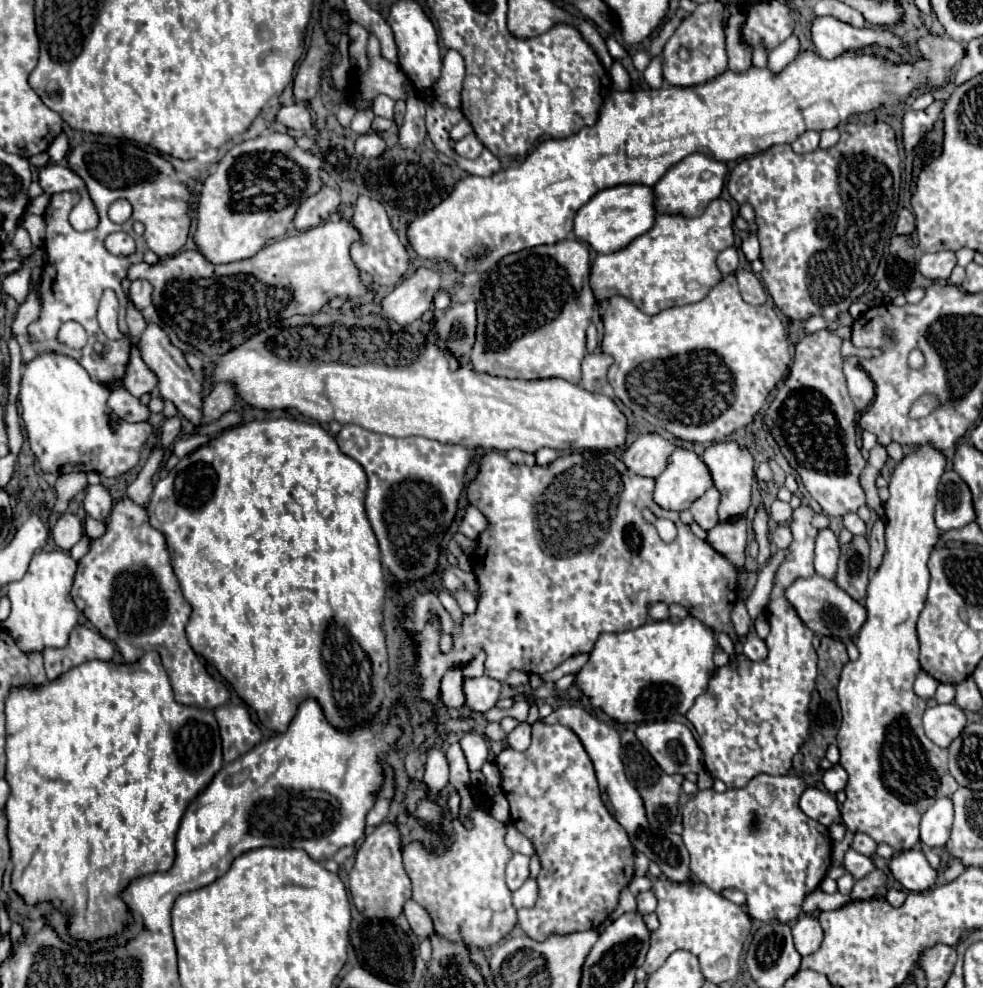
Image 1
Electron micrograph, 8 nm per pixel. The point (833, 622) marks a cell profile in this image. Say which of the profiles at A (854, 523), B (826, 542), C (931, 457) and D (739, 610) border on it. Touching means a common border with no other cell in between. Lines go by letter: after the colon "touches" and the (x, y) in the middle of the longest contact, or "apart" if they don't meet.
A: apart
B: touches (822, 575)
C: touches (864, 619)
D: apart

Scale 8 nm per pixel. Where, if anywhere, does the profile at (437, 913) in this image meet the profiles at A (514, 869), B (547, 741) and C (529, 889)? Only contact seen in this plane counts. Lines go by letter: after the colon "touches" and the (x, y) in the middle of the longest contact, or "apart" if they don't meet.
A: touches (504, 875)
B: touches (517, 918)
C: touches (512, 903)

